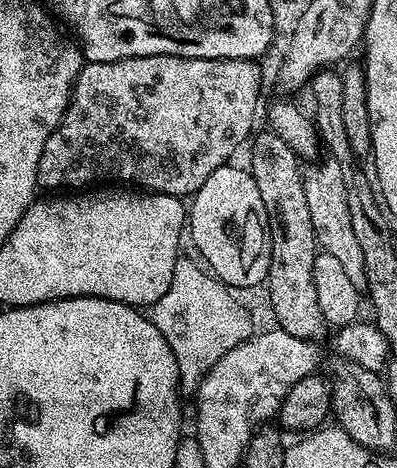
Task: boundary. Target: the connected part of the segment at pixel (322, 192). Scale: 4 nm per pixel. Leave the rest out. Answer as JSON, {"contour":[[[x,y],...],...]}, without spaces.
{"contour":[[[332,157],[318,167],[306,166],[303,171],[305,192],[307,193],[307,210],[311,212],[311,225],[317,234],[318,248],[324,254],[335,257],[347,272],[347,278],[358,289],[365,286],[365,266],[363,252],[359,249],[359,241],[355,241],[355,229],[351,229],[351,217],[347,209],[347,197],[343,189],[343,177],[339,165]]]}

